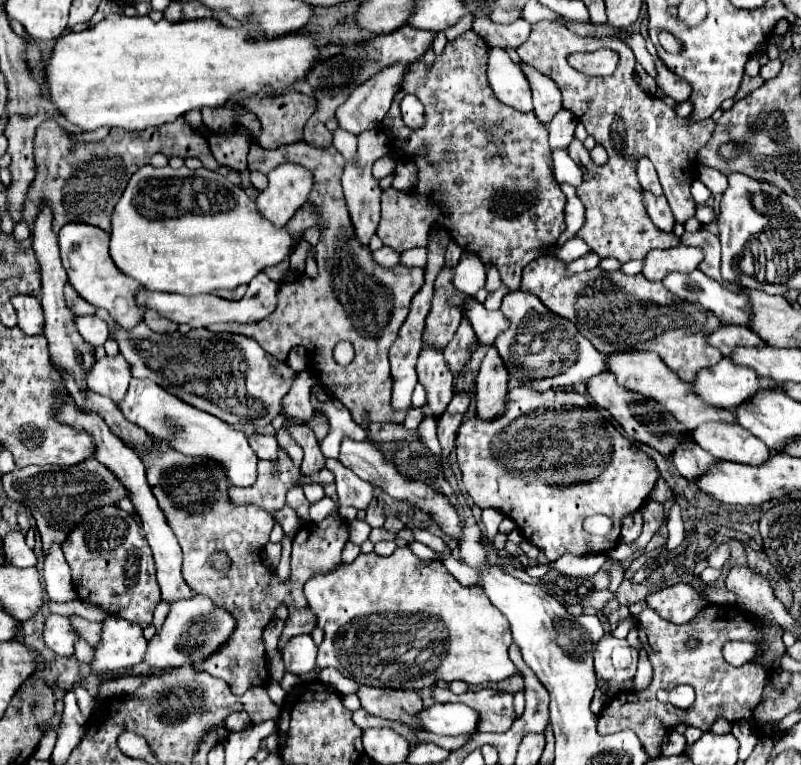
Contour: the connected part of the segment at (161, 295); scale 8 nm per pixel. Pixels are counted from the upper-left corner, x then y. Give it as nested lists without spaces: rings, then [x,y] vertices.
[[[258,274],[250,286],[248,292],[244,294],[242,300],[224,300],[214,294],[202,294],[202,296],[180,296],[180,294],[166,294],[166,292],[150,292],[150,290],[140,290],[136,296],[136,302],[140,306],[158,310],[164,318],[174,320],[178,324],[188,324],[192,328],[206,328],[214,322],[238,322],[238,324],[250,324],[250,322],[260,322],[268,318],[276,306],[278,306],[278,284],[272,282],[266,274]]]

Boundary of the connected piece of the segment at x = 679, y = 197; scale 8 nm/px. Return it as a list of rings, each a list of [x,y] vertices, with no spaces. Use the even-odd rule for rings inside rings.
[[[542,20],[532,24],[530,38],[520,46],[520,58],[556,82],[564,98],[564,108],[584,124],[584,128],[600,146],[606,148],[610,156],[606,166],[586,166],[586,162],[580,162],[584,182],[576,194],[584,204],[586,220],[578,236],[588,242],[592,252],[604,254],[604,258],[616,258],[622,263],[643,259],[654,248],[678,246],[680,240],[674,234],[662,232],[652,224],[642,202],[642,186],[636,178],[636,166],[642,156],[654,162],[664,196],[668,198],[676,220],[686,224],[686,220],[696,212],[696,202],[690,194],[690,184],[694,180],[692,168],[696,166],[698,150],[714,132],[714,120],[706,118],[702,122],[686,122],[686,118],[676,116],[672,106],[664,104],[652,94],[646,94],[634,76],[636,60],[632,50],[614,38],[586,38],[574,34],[560,22]],[[602,46],[610,46],[620,54],[618,70],[610,78],[592,78],[568,64],[567,57],[570,54],[581,49],[585,52],[595,51]]]

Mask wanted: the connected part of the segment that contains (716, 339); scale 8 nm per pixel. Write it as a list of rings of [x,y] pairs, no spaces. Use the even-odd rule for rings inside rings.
[[[734,324],[724,326],[714,334],[710,334],[708,342],[716,346],[722,354],[730,354],[734,346],[766,346],[766,342],[762,342],[762,338],[758,338],[750,328],[734,326]]]

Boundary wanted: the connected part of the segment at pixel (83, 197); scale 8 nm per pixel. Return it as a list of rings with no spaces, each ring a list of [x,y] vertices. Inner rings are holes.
[[[178,118],[170,126],[158,126],[158,128],[148,128],[140,136],[126,134],[130,142],[116,140],[120,134],[126,134],[124,130],[112,128],[110,134],[100,140],[100,142],[72,142],[64,128],[60,128],[54,120],[46,120],[36,128],[36,138],[34,138],[34,162],[36,162],[36,178],[28,188],[28,200],[24,208],[24,220],[34,224],[34,218],[38,214],[38,202],[46,200],[48,206],[54,212],[54,232],[68,224],[68,222],[82,222],[82,224],[92,224],[98,226],[106,232],[110,232],[110,216],[120,200],[130,176],[142,168],[144,164],[150,162],[150,158],[160,152],[168,158],[180,156],[196,156],[204,168],[214,170],[214,172],[224,172],[230,174],[228,168],[218,164],[208,148],[208,142],[204,136],[196,130],[192,130],[184,118]]]

